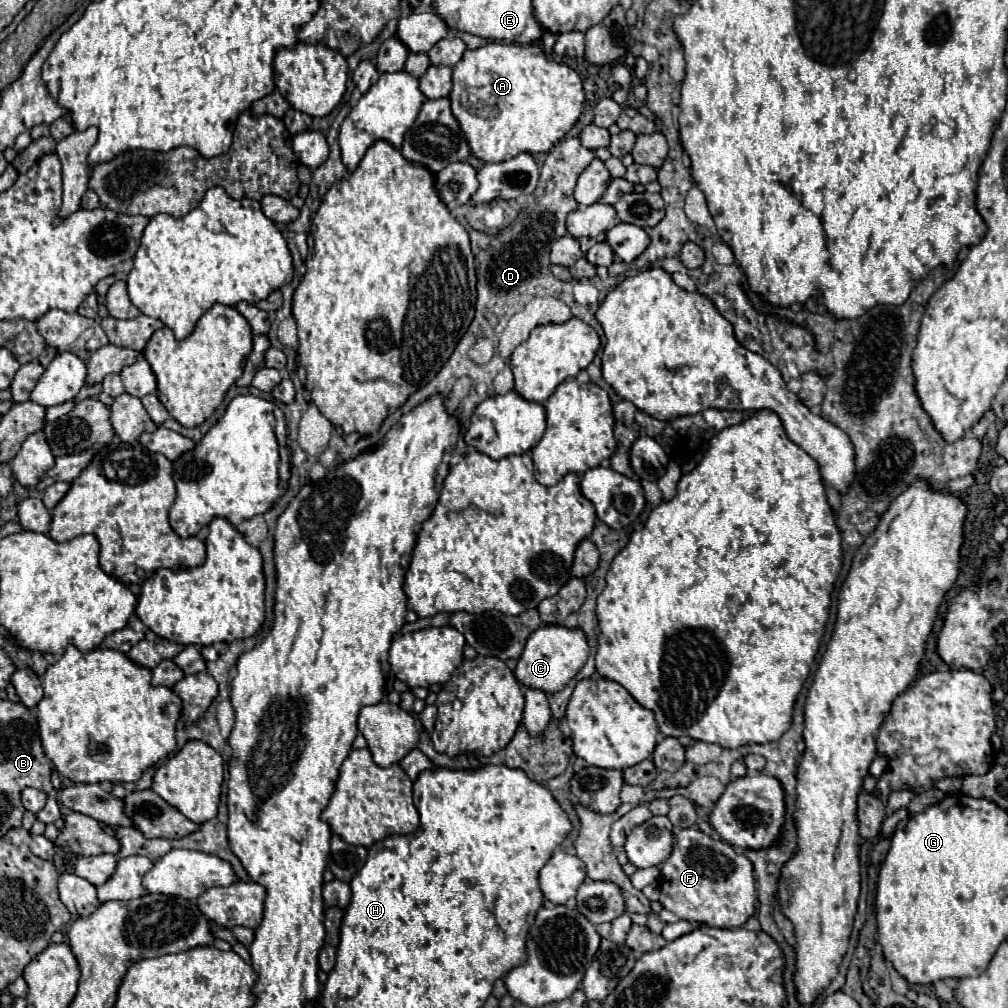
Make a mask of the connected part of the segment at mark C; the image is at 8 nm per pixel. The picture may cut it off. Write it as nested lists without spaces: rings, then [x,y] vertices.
[[[545,625],[533,631],[525,643],[525,649],[517,661],[515,677],[529,689],[539,689],[547,695],[561,691],[585,665],[589,655],[587,639],[581,629],[565,629],[559,625]]]

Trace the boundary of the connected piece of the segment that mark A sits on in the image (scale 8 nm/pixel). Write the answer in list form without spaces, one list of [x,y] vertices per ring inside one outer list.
[[[493,41],[485,47],[463,53],[461,61],[453,67],[453,91],[449,101],[455,119],[463,127],[463,135],[471,147],[471,153],[483,163],[499,163],[513,159],[519,153],[535,155],[551,151],[551,147],[559,143],[559,139],[563,139],[579,119],[585,95],[579,75],[567,65],[545,59],[543,47],[539,43],[519,45]]]

